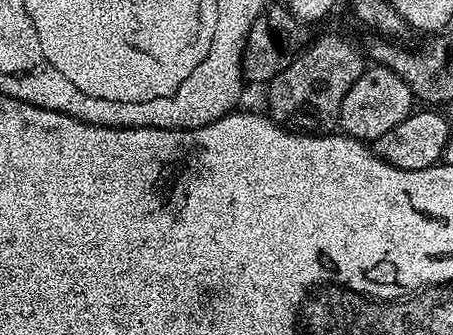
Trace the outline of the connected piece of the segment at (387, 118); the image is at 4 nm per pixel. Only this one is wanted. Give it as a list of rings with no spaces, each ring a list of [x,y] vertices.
[[[377,65],[367,66],[362,76],[348,89],[344,97],[344,105],[340,105],[338,118],[341,130],[354,139],[373,141],[388,129],[400,125],[415,110],[416,100],[412,89],[404,81],[404,77],[396,77],[392,69]]]

